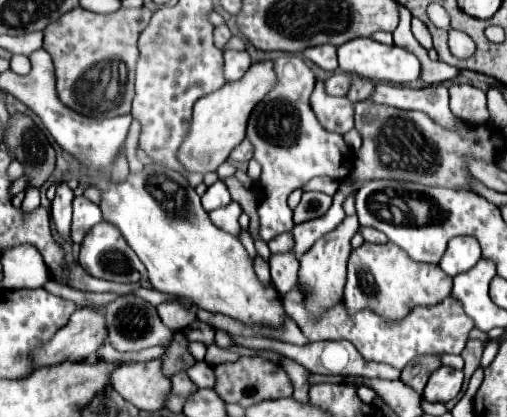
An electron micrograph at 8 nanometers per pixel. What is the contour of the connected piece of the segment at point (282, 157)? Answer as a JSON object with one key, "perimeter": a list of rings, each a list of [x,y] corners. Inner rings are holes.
{"perimeter":[[[283,55],[275,59],[277,87],[265,95],[265,99],[253,109],[247,125],[247,139],[255,147],[255,159],[261,163],[263,173],[259,177],[259,189],[263,193],[259,201],[261,237],[265,241],[293,229],[293,211],[287,205],[287,197],[293,189],[303,187],[309,179],[325,175],[331,179],[345,179],[351,171],[349,147],[339,133],[331,133],[321,127],[309,105],[313,91],[313,71],[297,55]]]}

